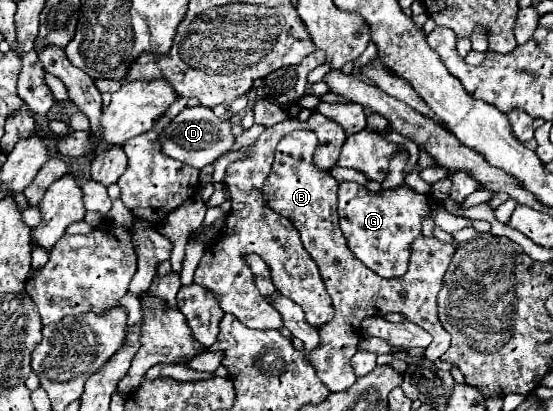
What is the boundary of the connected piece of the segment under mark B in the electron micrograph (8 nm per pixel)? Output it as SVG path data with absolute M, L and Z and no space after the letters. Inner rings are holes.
M297 130L281 138L271 176L263 184L263 200L278 214L289 218L300 232L305 250L317 263L321 277L335 306L335 316L325 326L319 328L319 350L311 354L309 362L317 370L317 376L331 392L347 390L357 378L349 364L351 356L357 352L359 344L359 324L367 316L383 314L403 314L409 322L421 326L433 336L433 342L427 346L427 360L435 362L449 348L449 334L437 320L437 294L443 286L443 276L455 254L453 244L439 242L437 238L419 236L411 244L411 262L405 276L399 278L381 278L375 272L367 270L353 252L347 248L347 242L339 230L337 214L337 180L325 170L313 166L313 152L317 148L317 136L311 130Z

